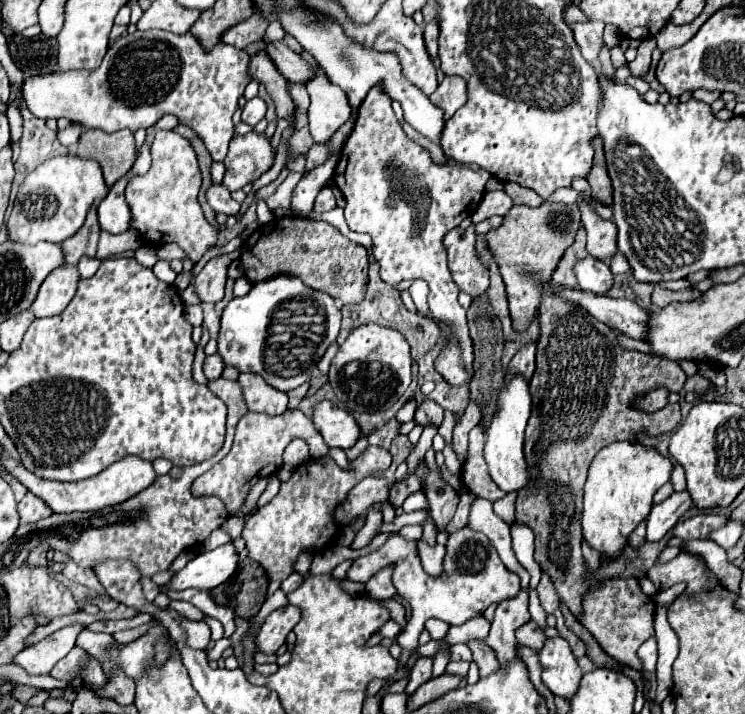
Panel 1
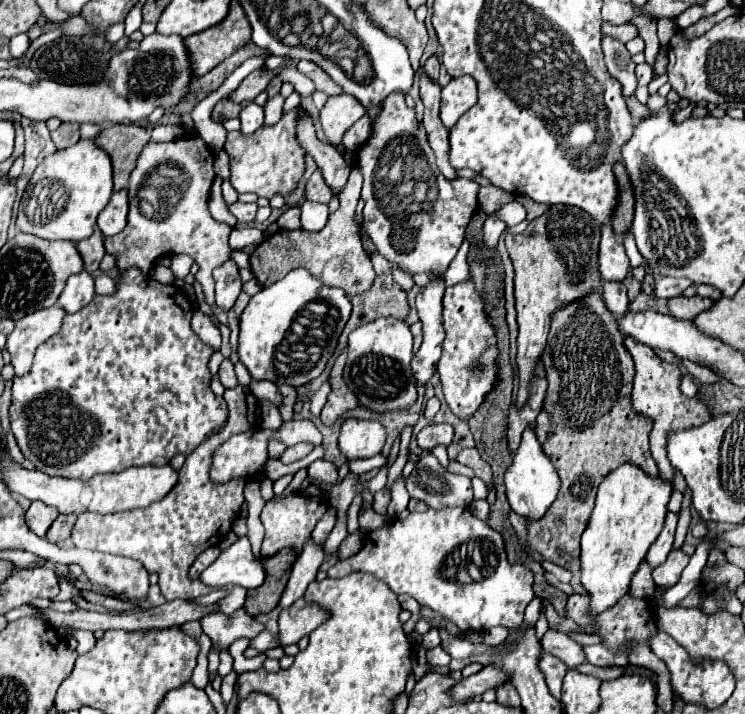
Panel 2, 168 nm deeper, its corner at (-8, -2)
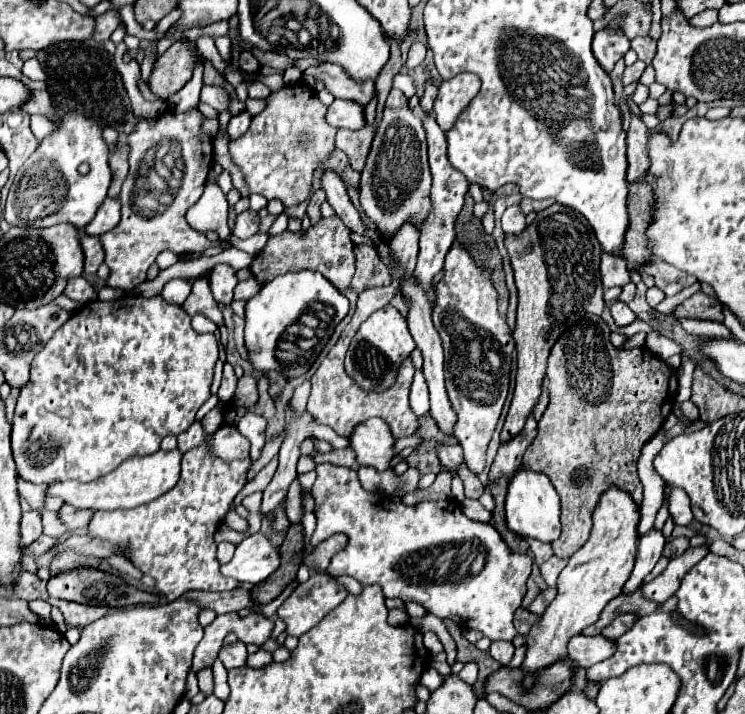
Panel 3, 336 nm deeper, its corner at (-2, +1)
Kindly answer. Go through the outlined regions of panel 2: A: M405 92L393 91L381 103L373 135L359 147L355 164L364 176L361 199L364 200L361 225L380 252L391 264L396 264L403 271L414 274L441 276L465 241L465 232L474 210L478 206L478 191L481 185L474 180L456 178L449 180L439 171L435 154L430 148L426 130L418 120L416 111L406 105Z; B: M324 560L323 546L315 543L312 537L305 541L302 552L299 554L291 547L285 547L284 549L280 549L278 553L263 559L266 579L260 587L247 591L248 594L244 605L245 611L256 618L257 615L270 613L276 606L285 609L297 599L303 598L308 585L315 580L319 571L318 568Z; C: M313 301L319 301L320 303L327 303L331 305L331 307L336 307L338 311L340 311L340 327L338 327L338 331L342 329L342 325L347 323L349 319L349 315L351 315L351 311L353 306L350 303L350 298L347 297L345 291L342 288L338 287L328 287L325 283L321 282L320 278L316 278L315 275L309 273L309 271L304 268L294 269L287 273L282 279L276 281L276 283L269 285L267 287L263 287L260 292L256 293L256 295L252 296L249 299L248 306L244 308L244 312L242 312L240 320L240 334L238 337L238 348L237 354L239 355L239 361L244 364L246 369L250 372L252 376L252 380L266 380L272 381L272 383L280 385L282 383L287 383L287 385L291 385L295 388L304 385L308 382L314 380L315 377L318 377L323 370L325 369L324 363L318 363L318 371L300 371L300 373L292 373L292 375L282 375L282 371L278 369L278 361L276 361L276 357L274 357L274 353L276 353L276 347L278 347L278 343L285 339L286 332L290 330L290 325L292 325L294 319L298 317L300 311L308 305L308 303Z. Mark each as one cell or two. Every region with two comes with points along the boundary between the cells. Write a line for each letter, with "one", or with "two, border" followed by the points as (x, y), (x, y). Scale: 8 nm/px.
A: one
B: two, border (297, 554), (289, 572), (287, 583), (277, 602), (278, 605)
C: one

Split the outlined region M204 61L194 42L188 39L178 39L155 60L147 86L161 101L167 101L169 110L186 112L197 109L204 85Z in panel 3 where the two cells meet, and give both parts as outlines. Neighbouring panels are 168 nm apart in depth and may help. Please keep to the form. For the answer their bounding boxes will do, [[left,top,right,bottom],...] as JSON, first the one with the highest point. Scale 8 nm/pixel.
[[147,39,204,101],[167,62,204,112]]

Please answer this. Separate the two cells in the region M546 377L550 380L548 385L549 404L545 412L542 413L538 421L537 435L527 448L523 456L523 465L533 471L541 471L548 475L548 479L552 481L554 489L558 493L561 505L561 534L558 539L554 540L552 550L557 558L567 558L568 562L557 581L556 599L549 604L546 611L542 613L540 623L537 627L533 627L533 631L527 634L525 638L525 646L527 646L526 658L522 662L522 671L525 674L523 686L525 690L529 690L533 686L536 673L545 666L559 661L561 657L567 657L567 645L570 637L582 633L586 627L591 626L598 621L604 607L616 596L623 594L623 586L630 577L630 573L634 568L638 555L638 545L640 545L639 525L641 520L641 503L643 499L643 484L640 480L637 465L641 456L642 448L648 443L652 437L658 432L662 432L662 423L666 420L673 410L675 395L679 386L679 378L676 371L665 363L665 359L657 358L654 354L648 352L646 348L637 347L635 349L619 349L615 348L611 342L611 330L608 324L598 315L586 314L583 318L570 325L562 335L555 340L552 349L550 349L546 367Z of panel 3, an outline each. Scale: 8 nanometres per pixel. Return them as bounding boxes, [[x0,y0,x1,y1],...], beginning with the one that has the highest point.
[[523,314,679,558],[521,485,641,690]]

